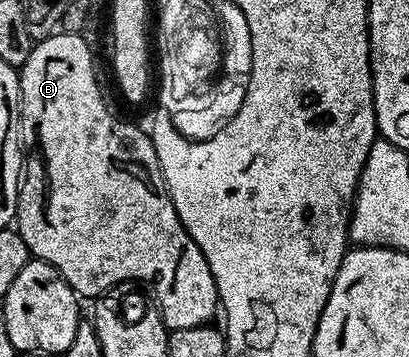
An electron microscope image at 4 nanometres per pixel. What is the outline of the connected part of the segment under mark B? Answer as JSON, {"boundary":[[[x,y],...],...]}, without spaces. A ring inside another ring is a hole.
{"boundary":[[[55,31],[51,37],[45,37],[43,41],[37,42],[31,48],[26,62],[20,66],[20,129],[23,134],[35,133],[38,136],[38,142],[31,149],[29,146],[24,153],[24,176],[20,182],[16,232],[24,239],[31,258],[56,267],[56,271],[73,287],[79,298],[90,297],[89,299],[94,299],[123,283],[143,281],[144,284],[154,288],[155,298],[153,297],[153,300],[162,313],[162,322],[166,324],[167,330],[209,325],[215,320],[214,313],[216,317],[219,312],[220,302],[214,276],[208,267],[208,259],[204,259],[200,247],[196,247],[196,243],[188,235],[188,231],[182,226],[176,215],[176,207],[172,203],[170,193],[162,178],[160,163],[156,159],[154,145],[150,142],[150,134],[138,129],[133,120],[131,122],[121,121],[106,106],[106,101],[102,98],[102,89],[98,86],[98,73],[94,70],[94,56],[95,54],[90,50],[88,44],[81,39],[80,33]]]}

